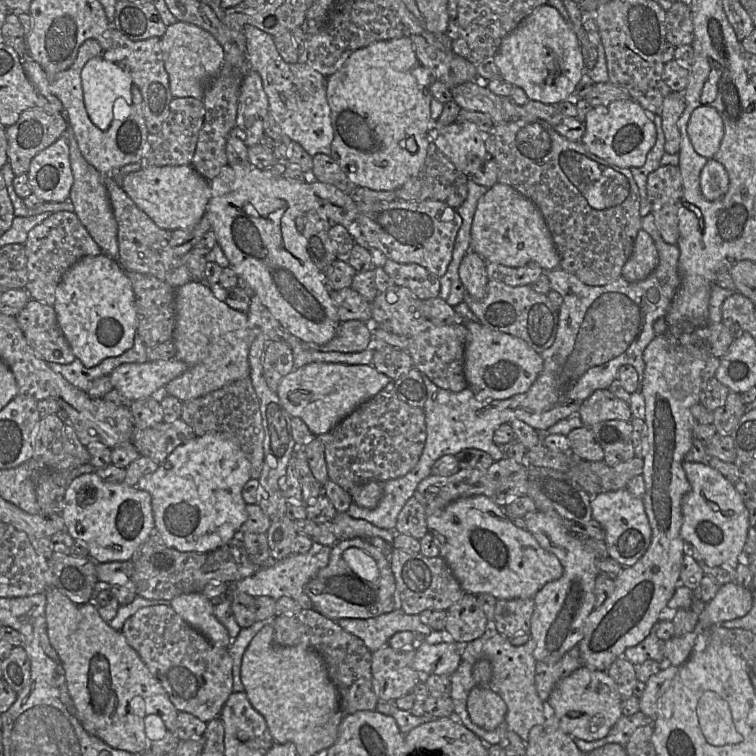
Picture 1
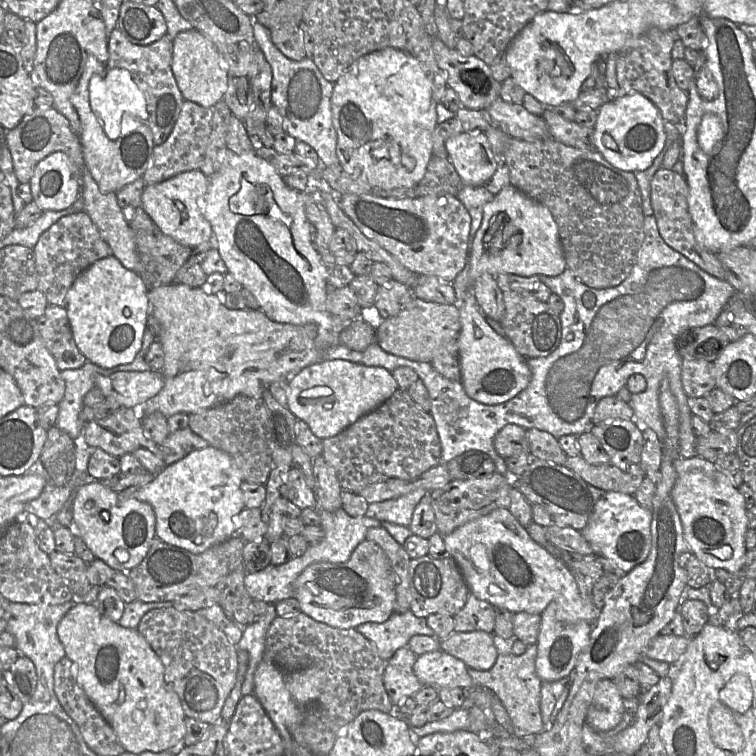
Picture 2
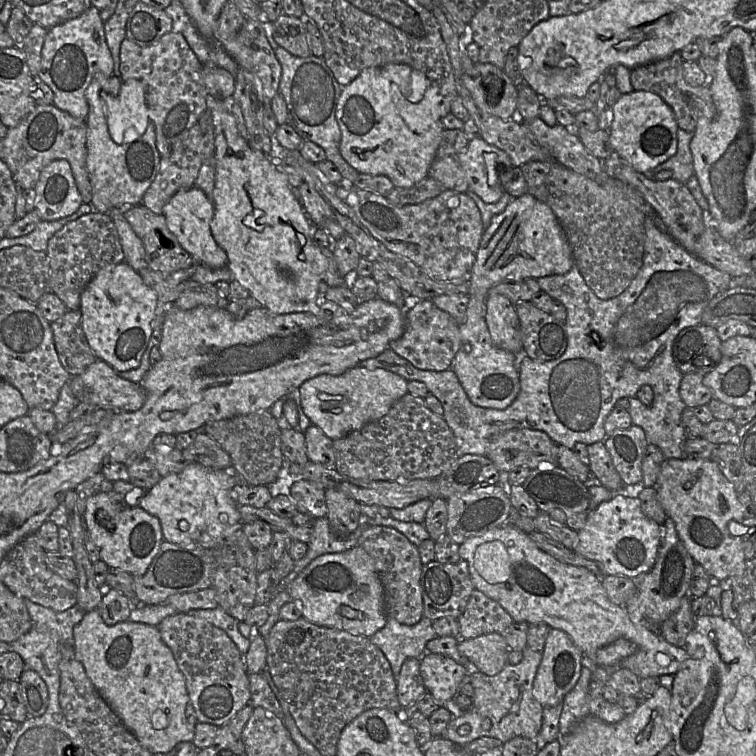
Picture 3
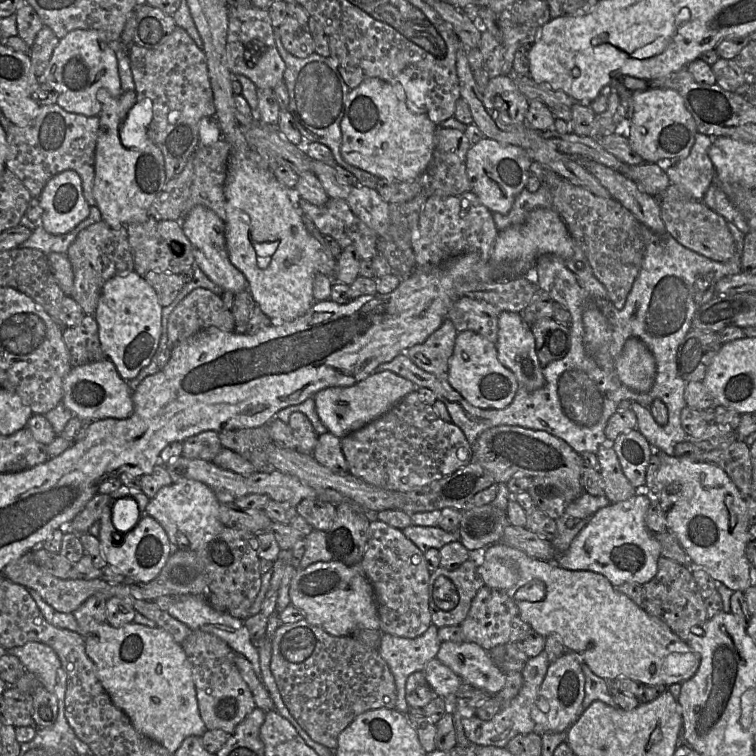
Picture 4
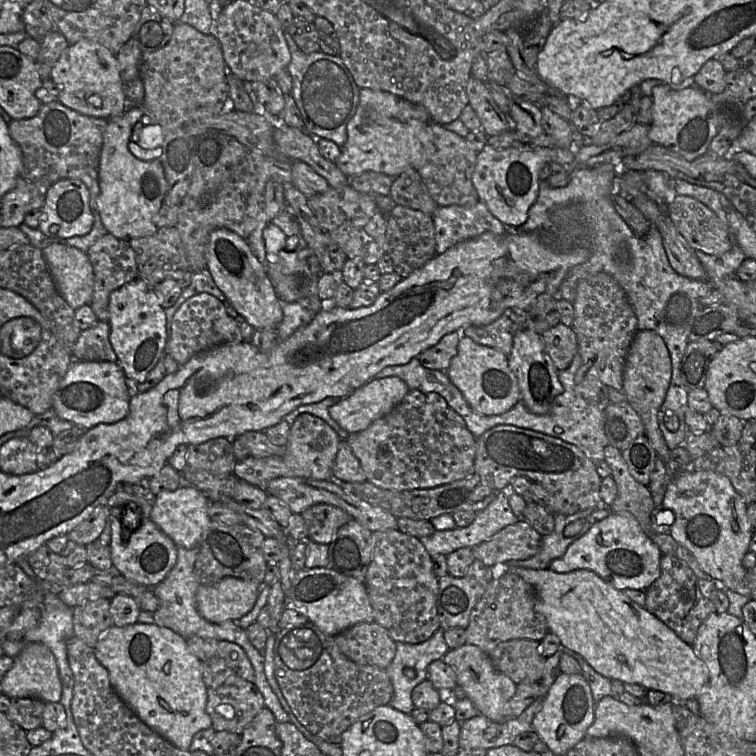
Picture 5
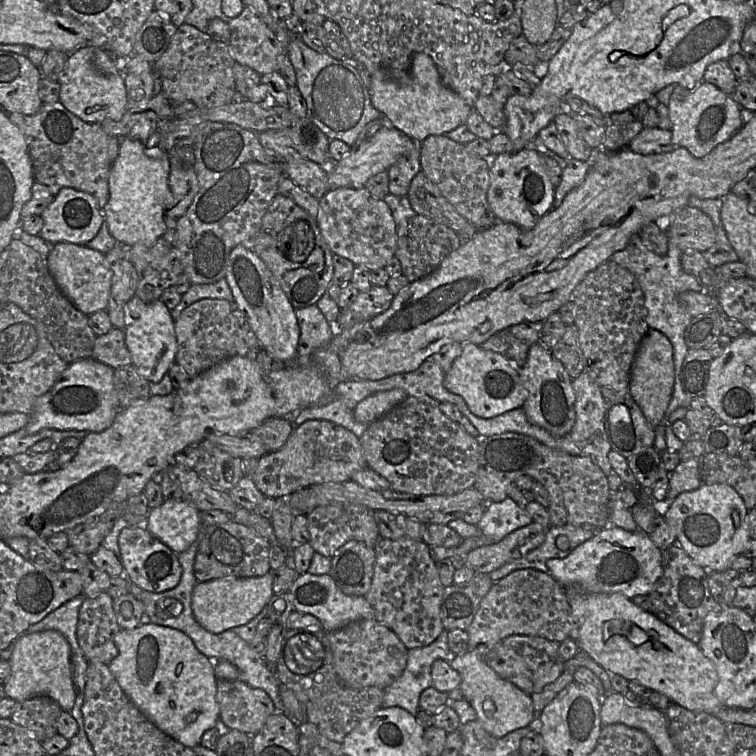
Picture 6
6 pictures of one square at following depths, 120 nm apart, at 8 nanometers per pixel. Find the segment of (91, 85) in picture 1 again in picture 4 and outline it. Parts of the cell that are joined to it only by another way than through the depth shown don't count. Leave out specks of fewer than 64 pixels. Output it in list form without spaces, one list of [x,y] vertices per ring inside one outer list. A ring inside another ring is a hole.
[[[148,98],[137,100],[119,130],[119,138],[123,147],[136,148],[149,142],[149,126],[152,119],[151,100]]]

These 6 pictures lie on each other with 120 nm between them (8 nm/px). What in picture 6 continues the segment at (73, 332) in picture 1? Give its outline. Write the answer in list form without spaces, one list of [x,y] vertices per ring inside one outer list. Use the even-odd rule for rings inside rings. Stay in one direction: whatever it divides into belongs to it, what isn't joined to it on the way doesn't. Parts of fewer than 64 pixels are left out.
[[[137,295],[124,307],[125,343],[130,352],[132,365],[137,373],[151,383],[158,383],[168,374],[170,366],[176,362],[177,339],[175,320],[170,310],[161,300],[144,302]]]

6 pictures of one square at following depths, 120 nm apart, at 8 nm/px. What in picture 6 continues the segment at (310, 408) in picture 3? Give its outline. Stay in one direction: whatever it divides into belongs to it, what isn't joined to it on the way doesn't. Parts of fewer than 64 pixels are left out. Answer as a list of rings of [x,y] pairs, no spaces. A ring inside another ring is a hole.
[[[401,389],[376,392],[360,401],[353,410],[353,417],[361,423],[371,424],[406,398]]]

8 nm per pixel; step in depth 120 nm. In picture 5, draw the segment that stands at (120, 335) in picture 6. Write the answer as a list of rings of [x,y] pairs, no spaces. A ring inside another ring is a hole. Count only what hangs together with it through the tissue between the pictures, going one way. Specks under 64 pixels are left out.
[[[106,321],[81,331],[72,348],[74,360],[117,362],[117,356],[109,340],[110,327]]]

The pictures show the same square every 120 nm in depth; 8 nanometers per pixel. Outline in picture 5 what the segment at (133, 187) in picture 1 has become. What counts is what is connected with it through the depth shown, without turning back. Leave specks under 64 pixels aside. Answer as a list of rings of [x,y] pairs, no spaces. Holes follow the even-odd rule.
[[[217,228],[210,233],[206,250],[207,270],[239,315],[255,329],[276,330],[283,320],[283,303],[277,296],[265,266],[237,233]]]

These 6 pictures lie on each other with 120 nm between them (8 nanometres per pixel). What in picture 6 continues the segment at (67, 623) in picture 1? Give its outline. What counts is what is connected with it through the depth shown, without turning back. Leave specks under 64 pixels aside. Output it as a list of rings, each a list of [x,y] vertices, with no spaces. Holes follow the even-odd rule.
[[[149,623],[132,630],[121,629],[114,642],[118,655],[108,668],[131,702],[168,736],[189,748],[199,745],[205,731],[212,728],[219,718],[215,663],[196,648],[189,636],[167,626]]]

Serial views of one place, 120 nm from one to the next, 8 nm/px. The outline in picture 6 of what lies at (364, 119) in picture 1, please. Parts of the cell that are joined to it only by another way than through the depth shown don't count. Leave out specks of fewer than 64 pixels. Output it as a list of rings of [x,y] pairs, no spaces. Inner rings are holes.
[[[381,119],[368,123],[359,134],[349,153],[328,167],[329,189],[361,189],[374,175],[388,170],[403,154],[414,148],[414,140],[395,127],[384,126]]]

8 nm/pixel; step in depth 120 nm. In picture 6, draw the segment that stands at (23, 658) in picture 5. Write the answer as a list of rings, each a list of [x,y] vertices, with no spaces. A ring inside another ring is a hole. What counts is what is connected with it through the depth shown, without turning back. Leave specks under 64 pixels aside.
[[[45,630],[20,636],[14,643],[9,662],[10,675],[3,685],[7,697],[21,702],[33,696],[48,696],[55,700],[63,711],[72,710],[76,691],[72,679],[71,648],[60,632]]]

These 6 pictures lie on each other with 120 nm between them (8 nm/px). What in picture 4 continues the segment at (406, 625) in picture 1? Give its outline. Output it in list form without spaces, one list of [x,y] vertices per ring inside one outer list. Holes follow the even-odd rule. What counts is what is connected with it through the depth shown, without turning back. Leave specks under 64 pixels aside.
[[[433,624],[416,638],[382,634],[377,650],[394,676],[398,694],[395,709],[400,713],[406,715],[409,710],[406,701],[408,676],[416,671],[423,671],[431,659],[437,658],[441,642],[438,628]]]

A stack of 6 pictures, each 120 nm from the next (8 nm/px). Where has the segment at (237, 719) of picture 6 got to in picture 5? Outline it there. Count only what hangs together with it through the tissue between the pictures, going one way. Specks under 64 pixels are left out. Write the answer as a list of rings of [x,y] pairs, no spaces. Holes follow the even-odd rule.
[[[221,658],[201,661],[202,677],[207,690],[206,711],[211,716],[212,728],[241,735],[245,727],[265,707],[264,698],[257,686],[240,677]]]

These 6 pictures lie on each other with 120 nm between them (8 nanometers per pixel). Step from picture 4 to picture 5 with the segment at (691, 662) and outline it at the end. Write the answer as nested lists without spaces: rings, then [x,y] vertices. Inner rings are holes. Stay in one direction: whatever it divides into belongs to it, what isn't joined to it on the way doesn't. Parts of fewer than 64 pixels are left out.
[[[506,565],[506,567],[494,569],[494,578],[499,577],[504,573],[515,573],[525,582],[531,585],[535,594],[535,610],[546,618],[550,633],[557,635],[563,647],[581,655],[586,660],[586,662],[602,676],[610,680],[617,679],[623,683],[640,684],[648,690],[657,690],[667,693],[671,695],[674,700],[681,702],[696,698],[704,686],[706,686],[709,682],[709,669],[706,663],[696,655],[692,645],[689,645],[683,641],[671,628],[669,628],[650,611],[632,601],[623,591],[613,587],[610,583],[598,576],[595,572],[587,569],[577,569],[572,572],[557,573],[550,570],[549,568],[536,570]]]

